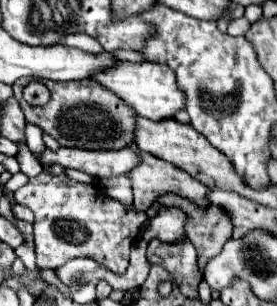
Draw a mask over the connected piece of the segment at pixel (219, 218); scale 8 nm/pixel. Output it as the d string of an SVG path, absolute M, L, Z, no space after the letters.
M166 193L158 199L160 205L176 205L190 215L190 223L186 225L186 233L190 243L196 247L198 253L198 269L204 273L206 263L222 251L222 245L232 235L230 219L226 219L224 211L216 211L212 205L198 207L190 199L178 197L174 193Z

